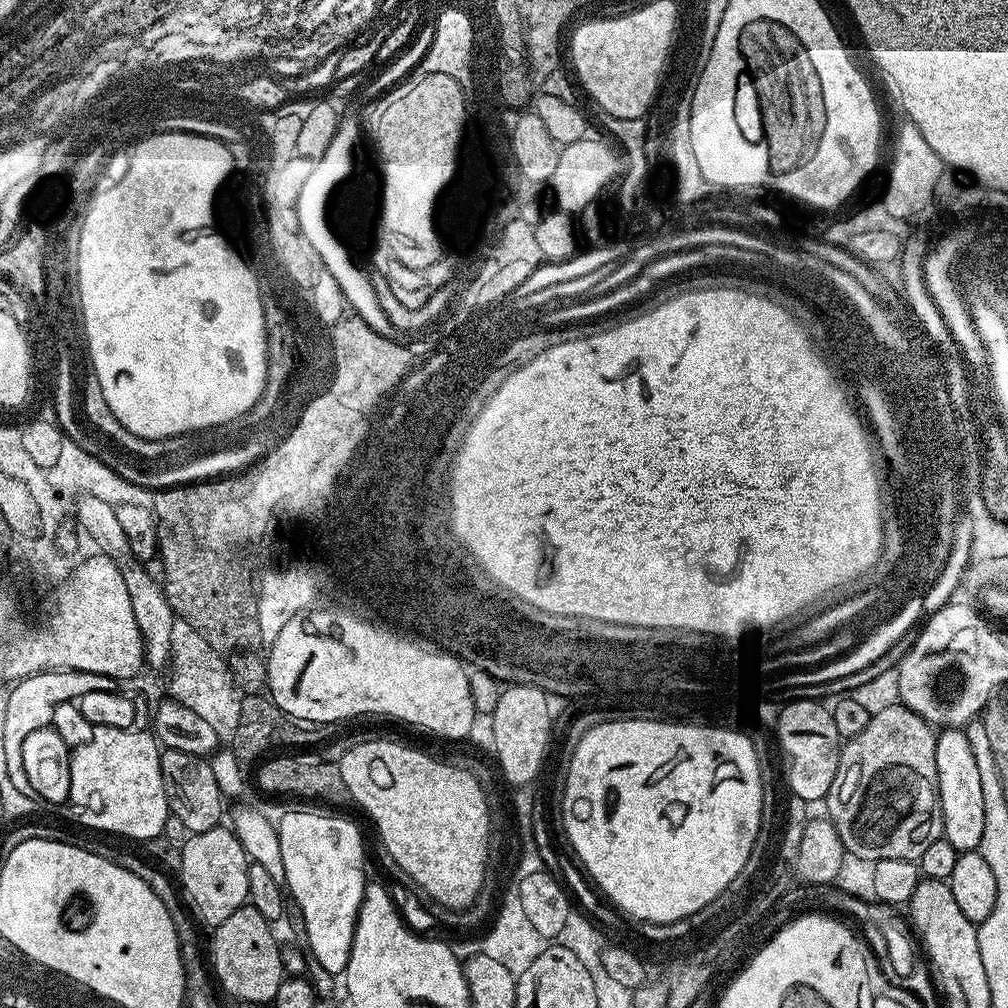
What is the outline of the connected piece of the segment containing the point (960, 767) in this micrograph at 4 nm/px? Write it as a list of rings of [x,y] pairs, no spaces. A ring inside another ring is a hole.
[[[944,728],[937,735],[936,777],[944,819],[943,839],[948,840],[959,853],[979,849],[982,829],[986,827],[986,810],[982,806],[982,778],[978,774],[978,762],[974,762],[970,750],[967,731]]]

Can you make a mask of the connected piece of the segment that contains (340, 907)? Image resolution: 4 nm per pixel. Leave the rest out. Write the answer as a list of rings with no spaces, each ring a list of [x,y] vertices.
[[[288,812],[278,820],[282,861],[285,866],[286,888],[300,907],[304,919],[302,932],[308,935],[307,951],[311,959],[317,960],[332,974],[339,977],[348,969],[352,939],[356,929],[356,916],[364,897],[364,840],[360,828],[344,816],[327,816],[324,812]]]

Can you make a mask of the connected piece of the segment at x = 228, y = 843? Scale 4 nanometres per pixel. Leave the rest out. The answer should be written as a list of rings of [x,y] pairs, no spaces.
[[[217,826],[205,832],[193,832],[179,849],[178,888],[182,893],[182,899],[190,909],[191,915],[201,925],[202,923],[209,924],[209,929],[212,930],[222,922],[226,922],[226,918],[230,918],[234,910],[245,907],[248,899],[250,859],[233,829],[228,826],[224,827]]]

